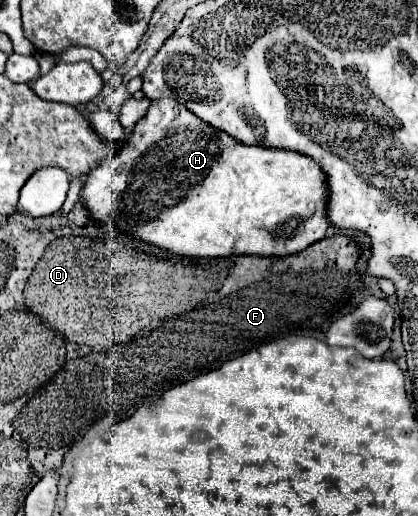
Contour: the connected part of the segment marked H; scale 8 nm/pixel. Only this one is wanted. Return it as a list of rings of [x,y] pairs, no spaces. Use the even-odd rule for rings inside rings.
[[[158,99],[152,101],[148,113],[134,125],[132,137],[104,163],[100,163],[96,169],[92,169],[86,175],[84,187],[82,187],[82,205],[88,211],[88,217],[108,229],[114,229],[118,233],[130,235],[140,239],[142,243],[148,243],[152,247],[158,247],[162,251],[180,255],[180,257],[190,257],[190,259],[224,259],[232,255],[256,255],[256,257],[286,257],[298,251],[304,251],[308,245],[320,241],[328,233],[328,219],[326,219],[326,199],[328,199],[328,187],[326,187],[326,175],[320,169],[318,163],[312,159],[294,153],[294,151],[284,151],[284,149],[266,149],[266,147],[252,147],[252,145],[242,145],[236,139],[228,137],[226,133],[206,125],[200,121],[196,115],[192,115],[186,107],[178,105],[174,99]]]

